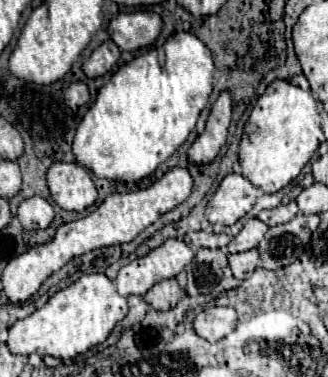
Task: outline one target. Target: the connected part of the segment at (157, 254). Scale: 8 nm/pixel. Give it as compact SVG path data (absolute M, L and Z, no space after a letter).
M167 239L161 247L149 251L145 257L131 261L129 265L121 267L115 285L119 295L145 295L155 283L163 279L175 277L183 271L195 253L183 239Z

